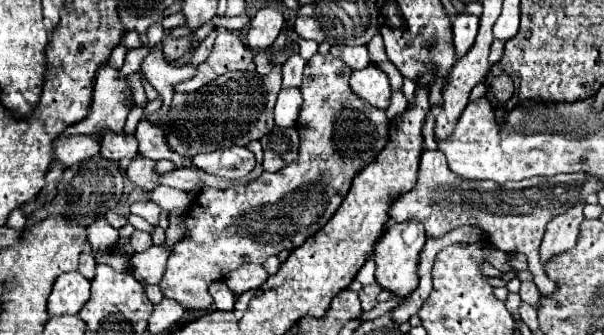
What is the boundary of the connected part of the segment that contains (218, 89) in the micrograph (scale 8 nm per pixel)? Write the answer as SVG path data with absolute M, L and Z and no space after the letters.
M274 67L272 73L262 79L256 71L254 73L230 71L230 73L224 73L222 77L216 77L214 81L204 85L204 89L198 89L196 93L174 93L172 107L166 117L154 113L154 115L146 115L144 119L164 131L166 141L174 153L184 155L188 159L192 159L196 153L226 149L228 145L248 145L252 141L248 147L254 151L258 163L262 163L262 147L258 139L262 139L274 127L274 103L276 103L278 91L280 91L280 69L278 67Z

